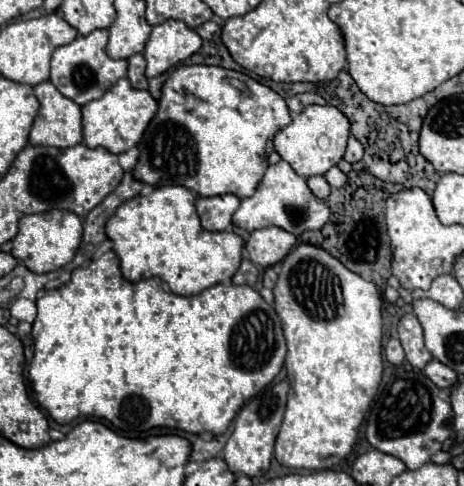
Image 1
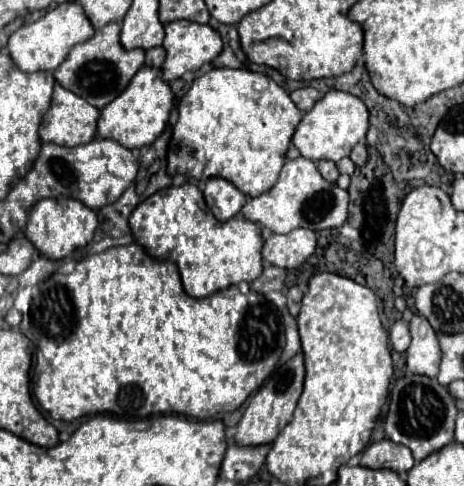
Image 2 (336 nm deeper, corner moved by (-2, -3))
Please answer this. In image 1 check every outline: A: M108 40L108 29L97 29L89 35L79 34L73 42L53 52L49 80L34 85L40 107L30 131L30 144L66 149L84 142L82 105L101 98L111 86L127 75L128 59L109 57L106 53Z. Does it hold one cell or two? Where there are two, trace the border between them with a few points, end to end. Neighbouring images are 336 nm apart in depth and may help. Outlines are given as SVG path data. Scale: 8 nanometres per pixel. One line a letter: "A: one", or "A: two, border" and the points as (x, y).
A: two, border (50, 80), (64, 96), (72, 98), (81, 106)

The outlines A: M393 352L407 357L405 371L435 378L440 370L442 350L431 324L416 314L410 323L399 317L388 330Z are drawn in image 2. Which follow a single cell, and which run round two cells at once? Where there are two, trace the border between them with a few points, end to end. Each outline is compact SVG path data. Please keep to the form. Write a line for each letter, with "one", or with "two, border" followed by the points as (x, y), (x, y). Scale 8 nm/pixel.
A: two, border (409, 323), (410, 341), (404, 354)

